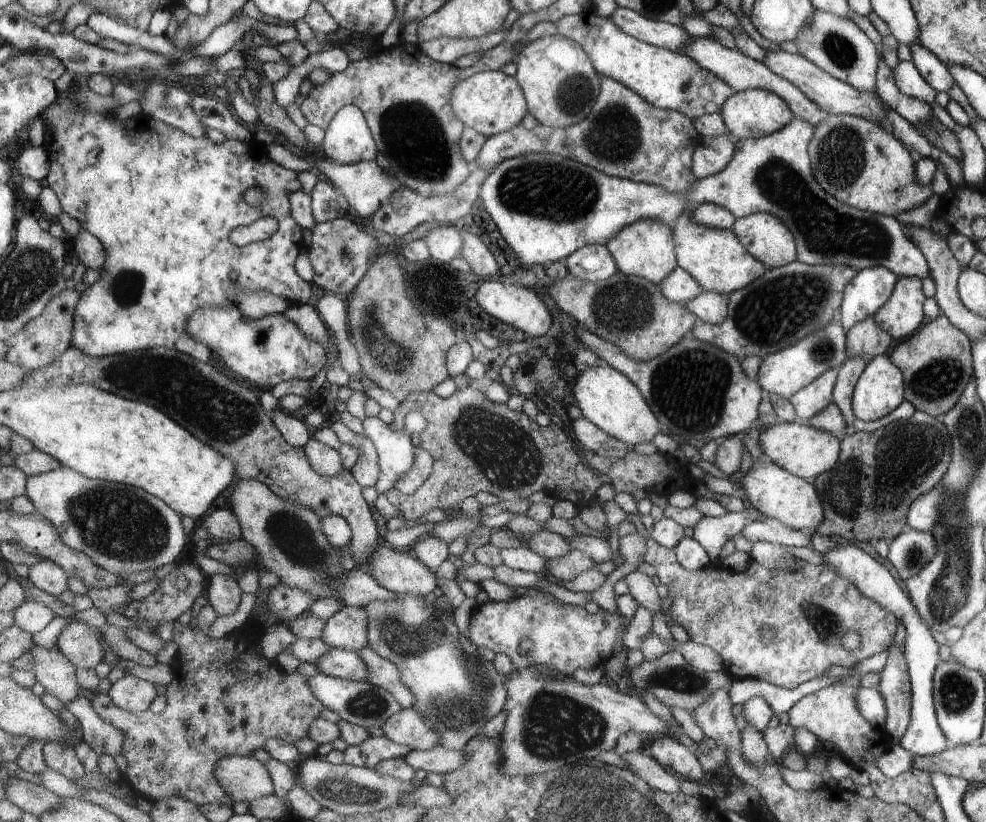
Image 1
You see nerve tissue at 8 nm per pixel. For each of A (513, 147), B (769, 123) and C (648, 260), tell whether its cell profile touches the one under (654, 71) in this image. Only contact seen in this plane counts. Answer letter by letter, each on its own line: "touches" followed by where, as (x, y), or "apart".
A: touches (645, 99)
B: touches (725, 101)
C: apart

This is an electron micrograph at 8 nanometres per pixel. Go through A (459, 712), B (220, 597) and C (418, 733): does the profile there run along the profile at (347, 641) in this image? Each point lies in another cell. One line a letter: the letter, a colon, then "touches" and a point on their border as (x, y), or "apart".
A: touches (367, 623)
B: apart
C: apart

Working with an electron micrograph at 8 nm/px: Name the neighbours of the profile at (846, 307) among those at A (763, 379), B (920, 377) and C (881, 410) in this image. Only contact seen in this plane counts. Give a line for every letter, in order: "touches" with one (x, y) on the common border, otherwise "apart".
A: touches (840, 324)
B: apart
C: apart

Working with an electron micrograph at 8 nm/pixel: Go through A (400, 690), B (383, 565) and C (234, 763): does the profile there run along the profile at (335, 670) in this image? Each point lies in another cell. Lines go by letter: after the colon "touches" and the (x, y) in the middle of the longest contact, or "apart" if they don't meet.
A: touches (365, 664)
B: apart
C: apart

